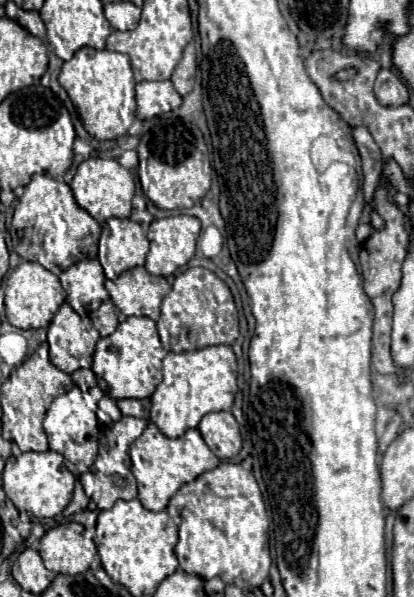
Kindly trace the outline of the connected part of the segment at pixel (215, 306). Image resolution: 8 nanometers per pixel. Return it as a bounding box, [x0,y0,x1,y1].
[158,268,238,352]

